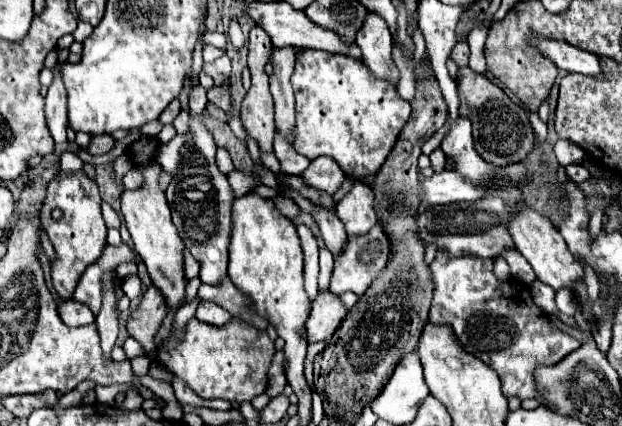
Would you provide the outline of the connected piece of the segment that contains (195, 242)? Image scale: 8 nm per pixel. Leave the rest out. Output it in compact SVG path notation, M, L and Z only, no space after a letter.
M200 84L190 92L190 132L174 136L158 150L158 164L172 174L172 182L166 190L166 200L172 210L172 222L190 254L200 262L200 280L206 284L218 284L226 278L228 268L228 242L232 228L232 202L234 194L228 178L216 166L216 144L212 134L202 124L202 110L208 104L208 90Z

